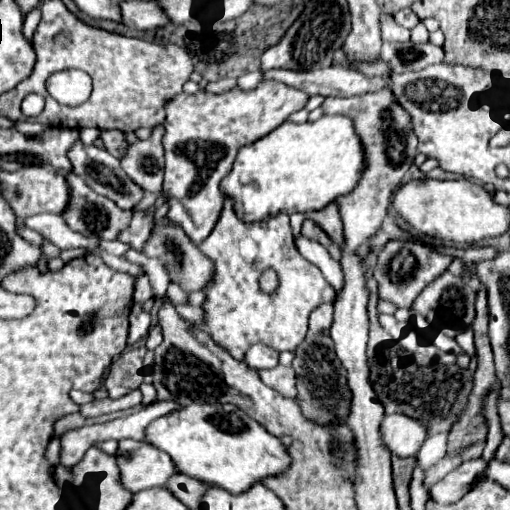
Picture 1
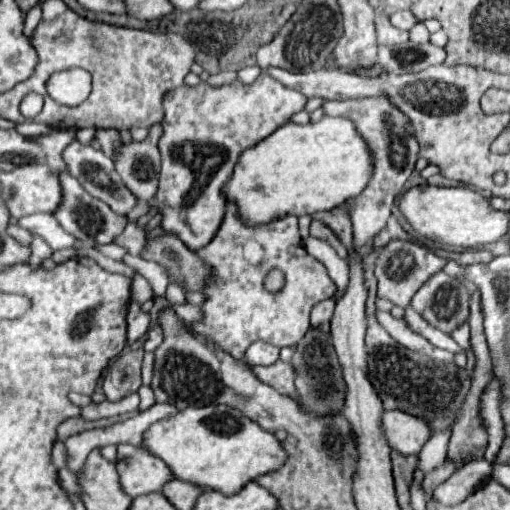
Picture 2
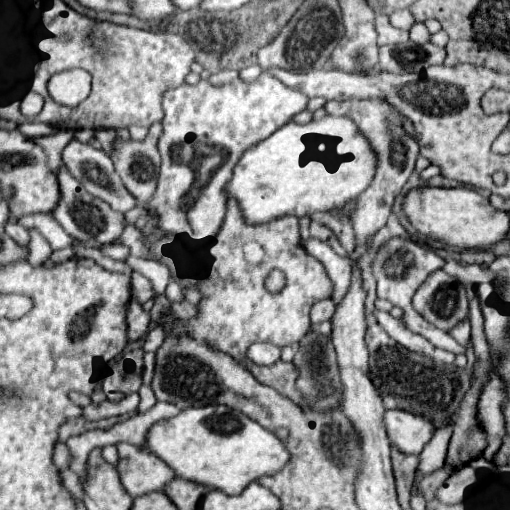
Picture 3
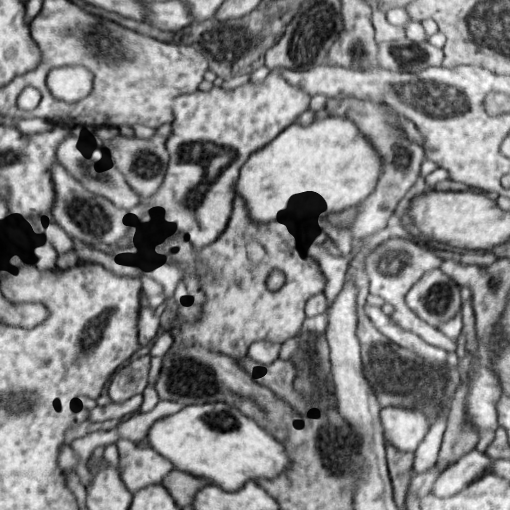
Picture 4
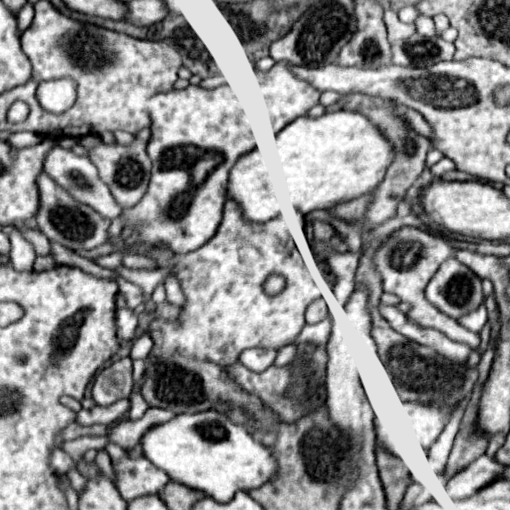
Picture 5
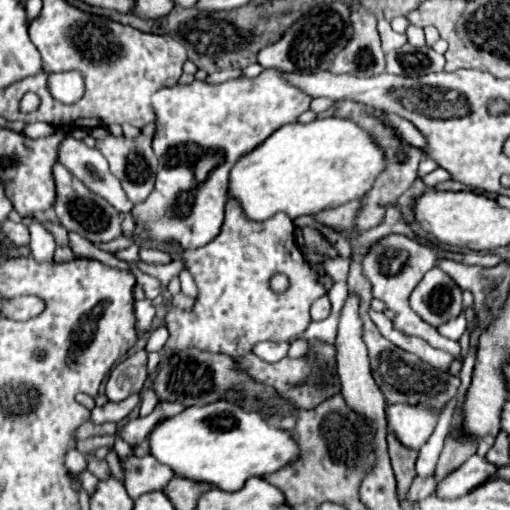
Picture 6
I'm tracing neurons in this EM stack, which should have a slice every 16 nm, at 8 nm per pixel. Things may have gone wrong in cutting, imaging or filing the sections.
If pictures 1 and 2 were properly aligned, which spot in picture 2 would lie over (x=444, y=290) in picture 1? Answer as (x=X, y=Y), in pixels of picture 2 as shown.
(x=439, y=289)

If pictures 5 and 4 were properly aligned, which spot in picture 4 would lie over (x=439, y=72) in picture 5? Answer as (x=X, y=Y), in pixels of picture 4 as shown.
(x=429, y=78)

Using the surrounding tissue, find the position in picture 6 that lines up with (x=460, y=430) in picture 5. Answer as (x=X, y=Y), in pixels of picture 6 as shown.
(x=449, y=432)

